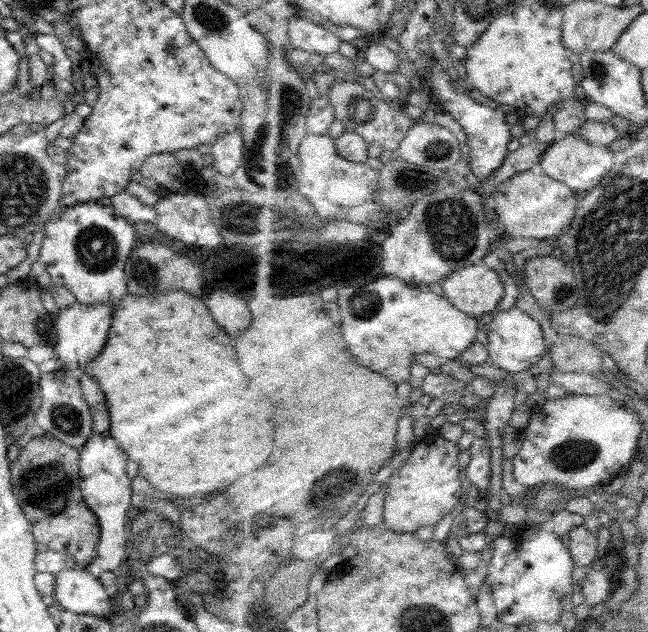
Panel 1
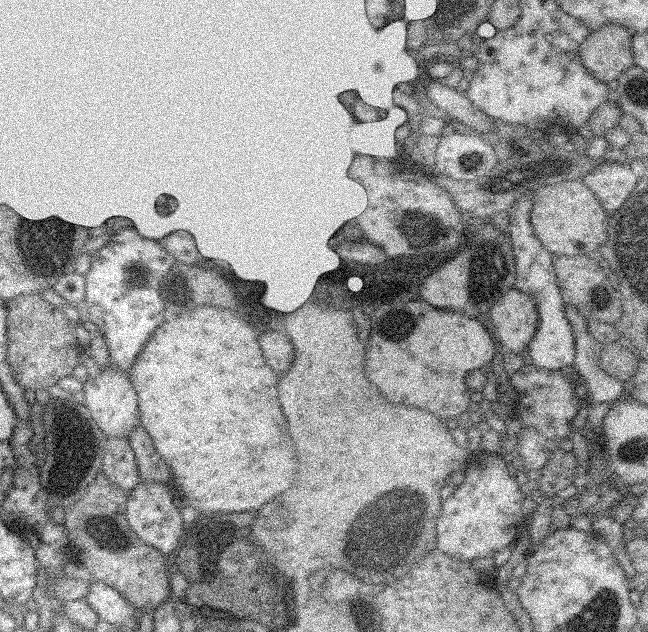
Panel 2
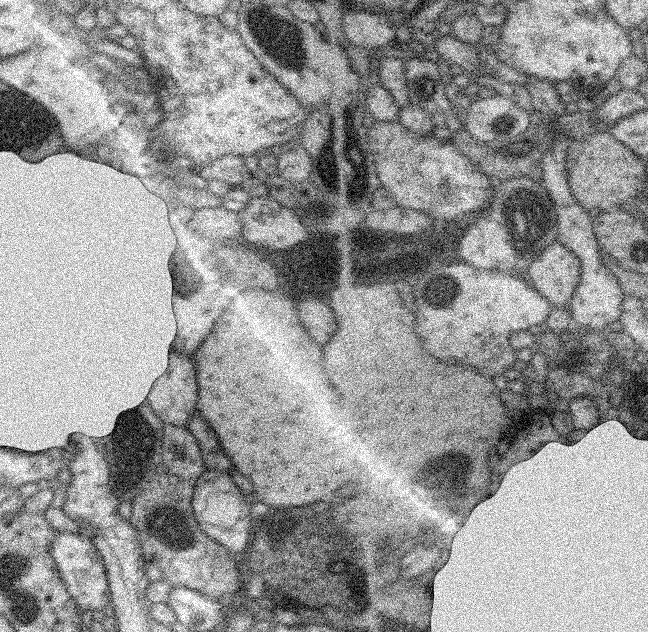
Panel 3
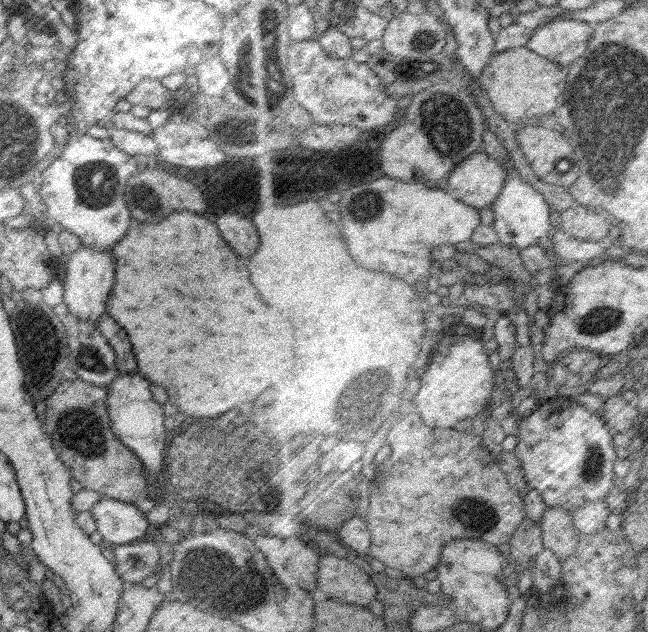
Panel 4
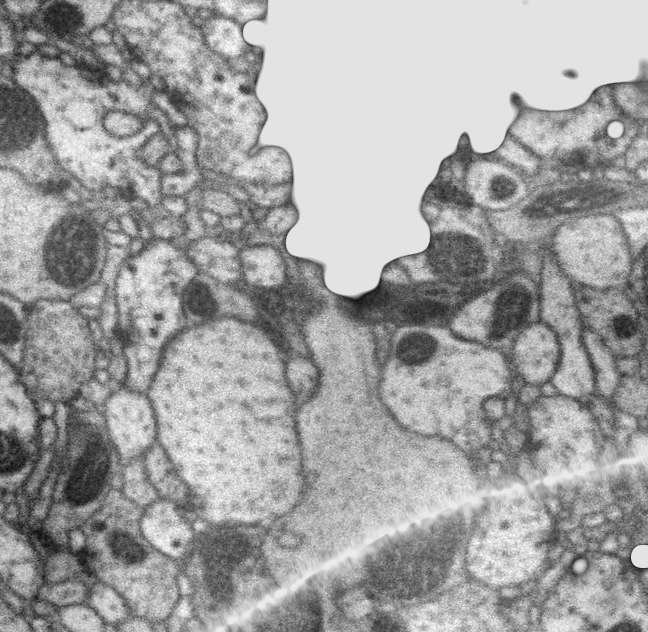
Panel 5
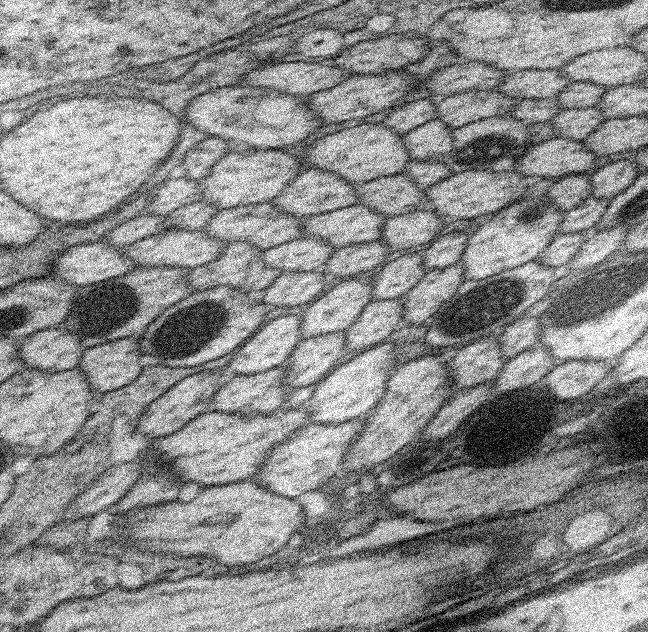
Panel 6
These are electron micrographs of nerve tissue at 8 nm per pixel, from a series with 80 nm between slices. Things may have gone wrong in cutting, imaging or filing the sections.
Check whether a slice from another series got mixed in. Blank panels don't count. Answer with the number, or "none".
6

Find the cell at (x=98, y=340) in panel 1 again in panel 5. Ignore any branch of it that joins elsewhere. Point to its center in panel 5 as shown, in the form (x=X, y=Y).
(x=129, y=424)

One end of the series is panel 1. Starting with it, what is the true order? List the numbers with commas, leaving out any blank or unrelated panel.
1, 4, 3, 2, 5

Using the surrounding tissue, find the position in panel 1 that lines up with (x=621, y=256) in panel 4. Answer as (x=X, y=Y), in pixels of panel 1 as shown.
(x=605, y=390)

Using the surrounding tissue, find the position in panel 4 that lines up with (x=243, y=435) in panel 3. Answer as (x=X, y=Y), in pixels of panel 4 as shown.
(x=155, y=343)

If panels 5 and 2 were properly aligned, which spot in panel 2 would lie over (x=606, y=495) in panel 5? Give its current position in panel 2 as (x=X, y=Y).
(x=575, y=471)

